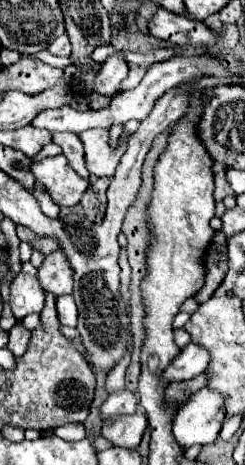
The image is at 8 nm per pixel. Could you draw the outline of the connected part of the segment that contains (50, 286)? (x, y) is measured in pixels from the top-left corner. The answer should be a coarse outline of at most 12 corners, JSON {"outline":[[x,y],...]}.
{"outline":[[53,251],[37,279],[55,297],[71,295],[73,271],[63,251]]}

